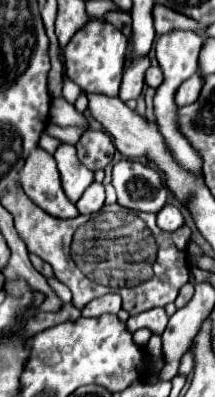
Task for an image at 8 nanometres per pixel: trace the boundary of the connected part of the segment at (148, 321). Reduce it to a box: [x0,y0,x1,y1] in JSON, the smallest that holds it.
[126,309,168,335]

